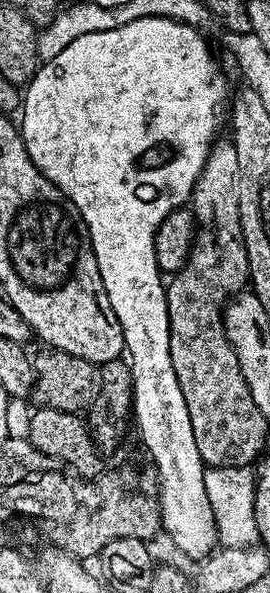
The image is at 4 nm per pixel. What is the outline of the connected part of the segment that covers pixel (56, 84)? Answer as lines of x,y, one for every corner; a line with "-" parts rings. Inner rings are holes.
148,16
146,19
132,20
131,23
122,24
118,28
112,28
111,31
104,32
91,32
88,35
82,35
78,39
73,40
58,56
54,56
51,59
43,61
38,67
38,71
34,74
27,86
24,88
24,97
21,99
21,113
30,114
30,134
28,130
28,145
30,148
30,159
36,164
38,171
43,174
48,181
57,188
59,192
63,194
75,208
78,209
78,214
82,217
82,222
86,226
86,231
90,233
90,243
94,249
94,255
96,256
96,264
100,268
100,280
104,280
104,292
108,292
108,300
112,300
112,308
116,312
116,316
120,320
120,328
122,329
122,335
126,341
125,353
128,355
128,361
130,364
130,371
132,372
132,380
134,381
134,401
132,403
132,422
133,425
138,425
138,434
142,437
142,442
146,445
147,450
150,452
150,458
154,461
154,470
158,473
158,486
156,482
156,493
158,495
158,504
160,507
160,526
168,537
174,541
174,546
182,554
187,554
190,558
198,558
202,560
207,557
219,545
216,520
213,518
212,505
208,502
208,495
204,488
204,474
205,467
200,456
200,448
196,448
196,436
192,436
192,416
188,416
188,404
184,400
184,392
180,392
180,380
176,380
176,368
172,368
172,356
170,355
170,325
168,324
168,304
166,303
166,286
164,285
163,275
160,273
158,265
156,264
156,248
154,247
154,237
156,232
160,228
160,224
164,220
164,216
168,216
175,208
182,208
190,201
191,194
194,193
194,185
196,180
200,176
200,172
204,168
204,164
208,160
211,149
216,141
216,135
218,130
218,117
223,117
224,107
228,102
228,94
226,98
226,78
222,75
222,70
218,67
218,62
214,59
214,54
210,51
211,43
207,41
205,37
202,37
194,30
193,27
186,23
177,22
174,19
161,18
160,16

